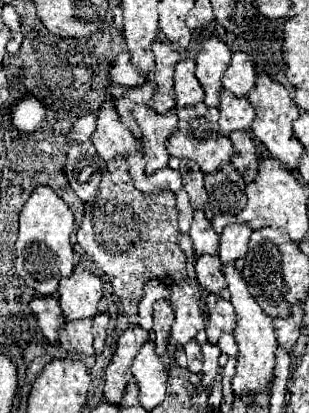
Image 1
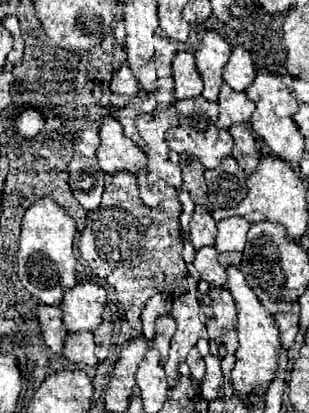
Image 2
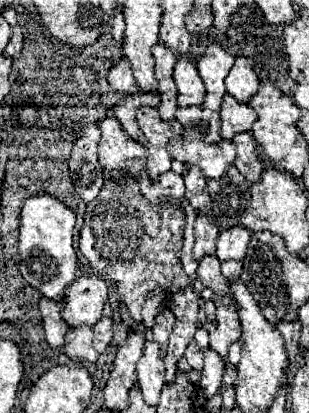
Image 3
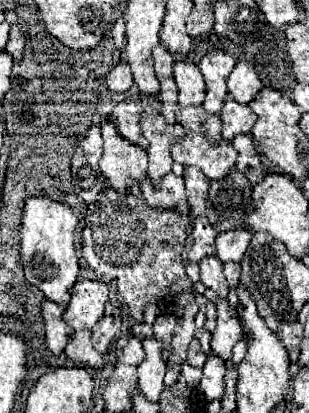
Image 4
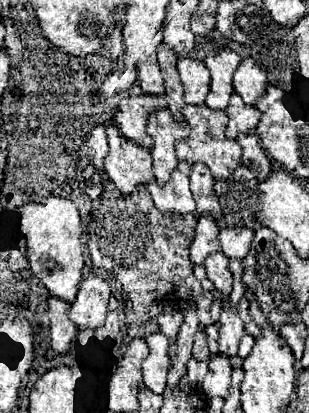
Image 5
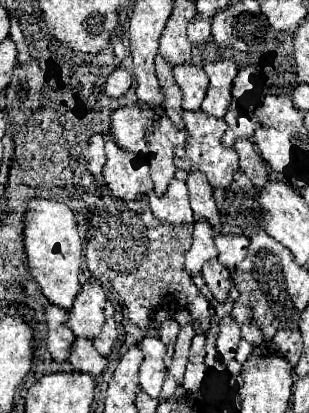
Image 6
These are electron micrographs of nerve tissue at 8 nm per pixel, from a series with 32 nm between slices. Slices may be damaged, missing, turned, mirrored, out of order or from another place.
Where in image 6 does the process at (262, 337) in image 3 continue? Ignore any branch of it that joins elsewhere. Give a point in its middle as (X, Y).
(266, 393)

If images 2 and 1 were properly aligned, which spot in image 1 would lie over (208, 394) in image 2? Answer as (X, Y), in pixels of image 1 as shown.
(206, 386)

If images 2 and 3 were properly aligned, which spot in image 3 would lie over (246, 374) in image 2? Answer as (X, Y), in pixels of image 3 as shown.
(248, 382)

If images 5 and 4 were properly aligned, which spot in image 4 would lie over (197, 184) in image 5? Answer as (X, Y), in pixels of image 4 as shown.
(193, 189)

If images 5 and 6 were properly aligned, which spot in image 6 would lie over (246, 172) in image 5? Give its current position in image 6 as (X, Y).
(242, 177)

